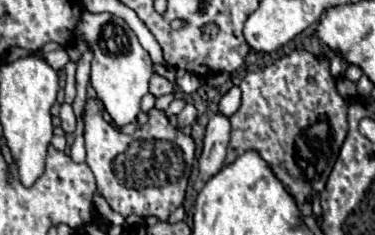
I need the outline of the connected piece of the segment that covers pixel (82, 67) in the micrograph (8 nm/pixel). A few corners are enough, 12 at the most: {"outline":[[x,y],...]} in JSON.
{"outline":[[87,52],[77,64],[77,98],[73,110],[79,118],[77,126],[83,128],[81,112],[87,98],[89,64],[93,54]]}

